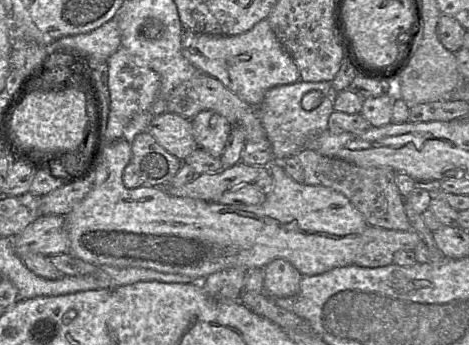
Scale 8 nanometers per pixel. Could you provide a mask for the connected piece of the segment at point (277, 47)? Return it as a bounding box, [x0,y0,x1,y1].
[181,19,300,108]

